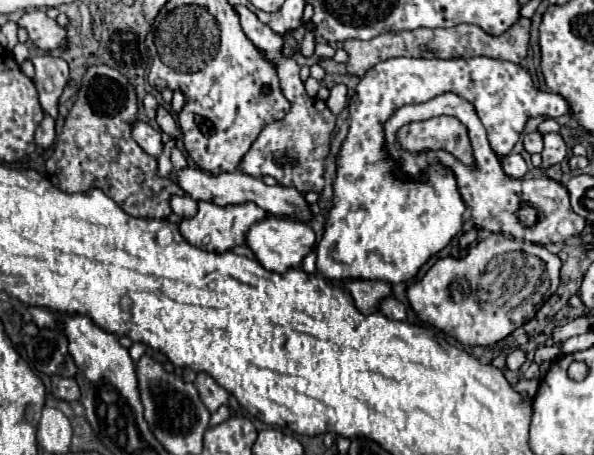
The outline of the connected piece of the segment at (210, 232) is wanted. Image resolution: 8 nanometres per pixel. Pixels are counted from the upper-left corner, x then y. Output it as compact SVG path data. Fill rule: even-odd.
M198 202L198 214L190 220L182 220L180 222L180 232L182 236L192 244L192 246L198 246L202 250L210 250L210 252L218 252L218 254L224 254L236 246L244 246L246 244L246 236L248 236L248 230L262 222L268 214L258 208L256 204L252 202L246 202L246 204L240 204L240 206L216 206L212 202ZM204 238L210 238L208 244L204 244Z

